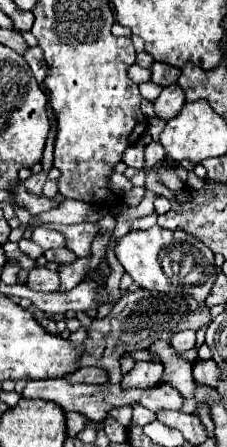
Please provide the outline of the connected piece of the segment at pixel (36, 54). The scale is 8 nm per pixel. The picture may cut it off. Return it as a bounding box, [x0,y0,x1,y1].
[22,48,46,86]

